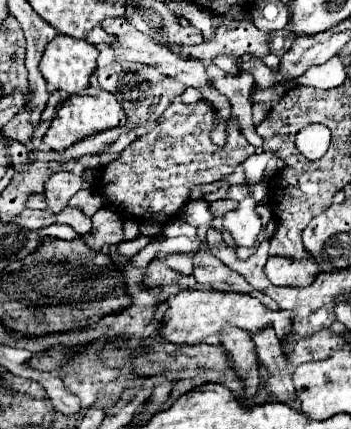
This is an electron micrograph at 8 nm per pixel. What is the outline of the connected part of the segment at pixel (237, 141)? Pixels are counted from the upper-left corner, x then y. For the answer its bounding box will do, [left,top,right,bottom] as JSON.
[95,99,255,225]

